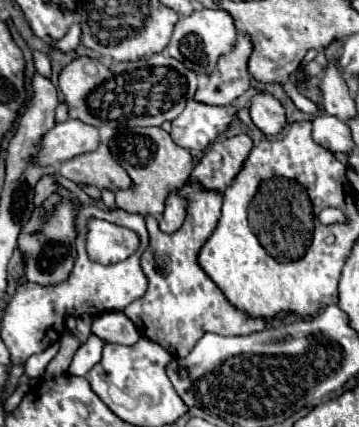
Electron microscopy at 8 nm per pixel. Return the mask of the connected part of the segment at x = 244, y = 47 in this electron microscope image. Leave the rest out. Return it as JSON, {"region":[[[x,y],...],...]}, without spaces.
{"region":[[[239,37],[231,53],[221,55],[215,71],[209,75],[205,87],[197,89],[195,101],[207,105],[231,105],[249,89],[249,71],[247,59],[251,55],[249,37]]]}

